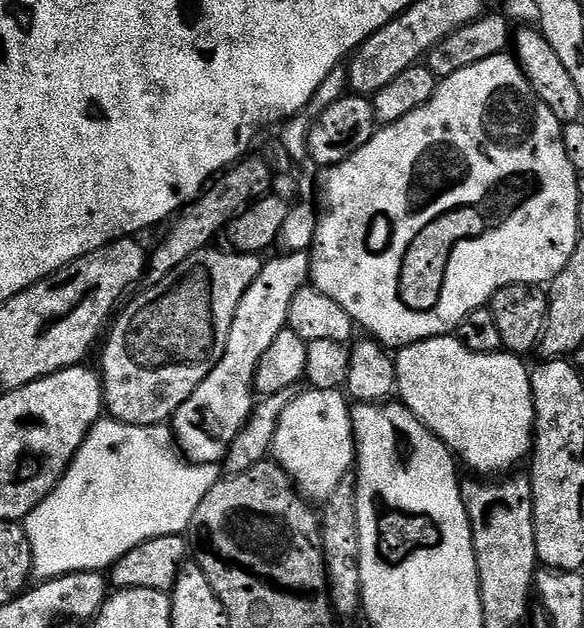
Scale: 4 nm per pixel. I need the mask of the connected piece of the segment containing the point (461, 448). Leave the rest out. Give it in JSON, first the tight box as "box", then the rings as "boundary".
{"box":[394,336,534,476],"boundary":[[[454,336],[426,338],[397,351],[394,358],[398,381],[396,394],[402,405],[407,406],[457,455],[465,469],[467,466],[475,470],[478,476],[502,476],[518,468],[513,466],[520,465],[522,461],[525,463],[531,457],[534,444],[534,397],[530,387],[530,370],[522,362],[525,361],[521,357],[509,352],[472,352]]]}

